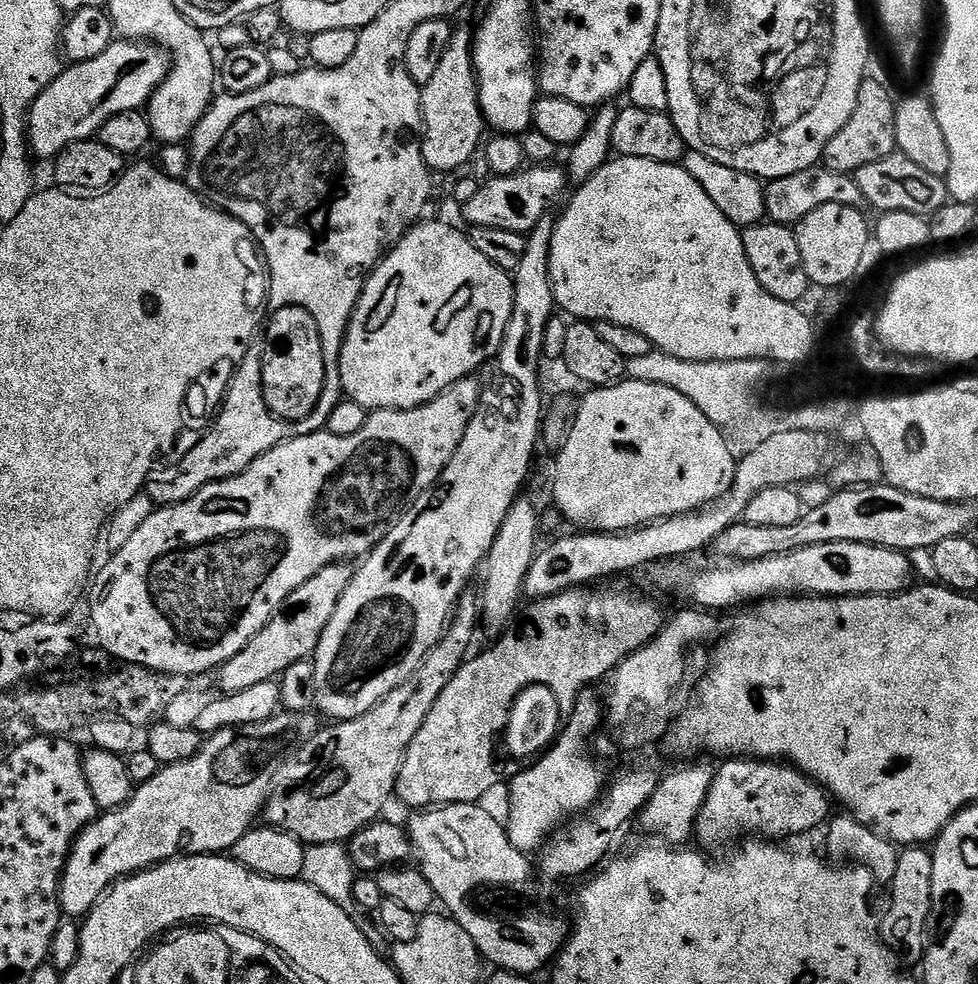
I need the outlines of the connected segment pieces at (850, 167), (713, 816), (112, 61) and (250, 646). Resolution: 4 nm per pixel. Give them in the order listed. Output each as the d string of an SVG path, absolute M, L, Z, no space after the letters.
M866 78L858 90L858 106L854 106L854 115L850 122L830 138L824 151L823 167L835 172L855 174L862 166L870 166L870 162L878 162L882 158L893 155L897 151L894 118L897 101L892 100L888 88L872 78Z
M728 758L721 764L696 819L694 836L705 844L705 849L731 845L753 834L760 838L800 836L811 828L823 829L827 825L833 801L821 784L800 769L787 762L755 758Z
M123 38L102 50L98 58L69 63L28 111L26 135L31 155L55 158L74 142L93 139L114 114L143 109L171 68L172 57L160 45Z
M337 562L329 568L318 570L314 578L302 582L294 594L290 594L282 602L280 610L266 622L266 626L238 653L235 658L220 665L219 691L231 694L238 690L246 690L249 686L258 686L258 682L276 680L290 666L300 660L307 660L313 655L330 622L334 618L334 610L352 581L353 565L348 562Z

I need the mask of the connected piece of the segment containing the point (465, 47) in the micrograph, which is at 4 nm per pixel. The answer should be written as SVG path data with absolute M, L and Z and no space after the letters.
M457 27L452 34L452 41L438 62L438 71L430 82L422 85L420 93L420 110L422 113L422 154L433 173L456 172L464 168L472 159L477 159L485 139L486 125L480 110L476 71L472 65L471 31Z

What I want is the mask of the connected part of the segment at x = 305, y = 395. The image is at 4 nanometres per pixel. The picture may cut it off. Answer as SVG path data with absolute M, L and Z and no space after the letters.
M304 307L277 308L271 314L273 316L266 330L264 352L260 354L264 405L285 422L304 420L313 412L325 384L325 358L322 354L319 317L310 314Z

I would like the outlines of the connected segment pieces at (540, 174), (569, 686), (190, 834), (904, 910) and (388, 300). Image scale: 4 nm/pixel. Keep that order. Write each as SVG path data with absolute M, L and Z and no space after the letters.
M528 166L513 176L485 179L478 194L462 205L464 220L472 228L494 226L494 230L514 230L527 234L538 221L545 219L548 207L559 196L564 184L565 173L561 169L559 172L556 166Z
M588 586L571 588L557 596L525 603L522 608L522 616L523 612L525 616L524 624L518 625L519 623L517 623L515 626L501 632L498 639L493 643L497 644L489 652L484 652L481 656L473 655L465 660L464 665L458 670L458 674L454 674L454 678L450 678L450 682L446 685L446 690L442 690L442 694L438 694L438 702L434 702L434 710L430 710L430 714L426 714L426 722L422 722L422 730L418 730L418 734L414 734L414 742L410 742L410 746L402 758L402 766L398 770L398 778L396 779L395 795L398 800L400 796L401 802L409 804L412 810L427 810L433 806L443 806L445 804L475 804L483 801L483 796L496 784L496 744L498 748L498 741L501 739L504 729L508 726L510 710L523 688L527 688L529 684L546 686L556 695L556 701L560 704L561 713L571 714L576 705L576 699L578 699L581 692L592 686L595 680L602 679L601 681L603 681L605 678L611 677L612 671L627 656L634 654L640 648L645 648L664 629L666 615L664 616L663 610L654 601L647 600L644 596L627 596L624 592L592 591L596 590Z
M281 710L275 716L270 717L266 722L254 722L248 726L238 726L237 728L223 728L217 732L211 733L205 739L200 751L196 755L190 757L186 762L178 762L161 767L159 772L154 774L154 778L150 778L150 782L139 785L133 791L132 797L127 800L120 808L113 808L105 811L103 814L97 815L92 823L88 824L80 835L76 837L76 841L72 844L72 852L68 855L68 861L64 867L64 873L60 879L60 910L65 917L83 918L88 915L88 911L96 905L101 896L116 883L117 880L123 880L126 876L135 876L137 872L143 872L144 869L153 867L157 864L164 863L165 860L171 860L181 854L190 856L206 856L209 854L224 854L234 846L234 842L238 842L238 838L242 838L242 834L246 834L257 823L256 815L265 811L268 803L268 793L272 790L272 783L276 775L280 773L280 768L289 756L295 753L306 741L313 736L315 732L319 732L322 724L316 721L317 713L309 710L307 712L290 712Z
M904 846L899 849L900 857L898 866L894 870L894 878L890 885L892 893L888 896L888 909L879 921L880 938L885 944L895 946L900 944L900 948L909 956L910 959L919 961L926 951L924 944L924 931L928 928L928 911L934 907L932 898L932 879L934 878L934 862L932 861L931 851L924 846Z
M417 223L404 233L404 237L398 243L392 245L390 251L381 259L380 263L372 269L367 280L364 281L364 289L356 309L352 311L352 321L348 324L348 333L342 346L340 355L340 386L343 395L347 399L358 402L369 410L378 408L421 408L436 400L447 388L452 388L454 382L467 380L500 351L500 344L506 334L506 326L510 322L510 314L514 306L514 290L512 289L512 276L503 272L498 265L490 262L486 254L482 254L471 242L467 235L448 224L424 224Z

